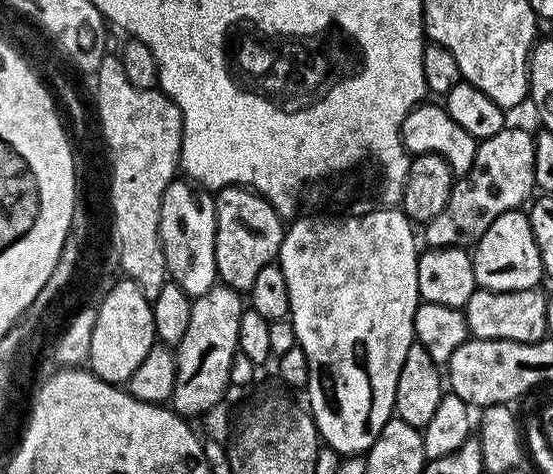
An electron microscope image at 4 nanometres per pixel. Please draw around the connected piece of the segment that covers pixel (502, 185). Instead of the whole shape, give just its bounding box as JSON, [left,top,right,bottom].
[424,125,535,249]

